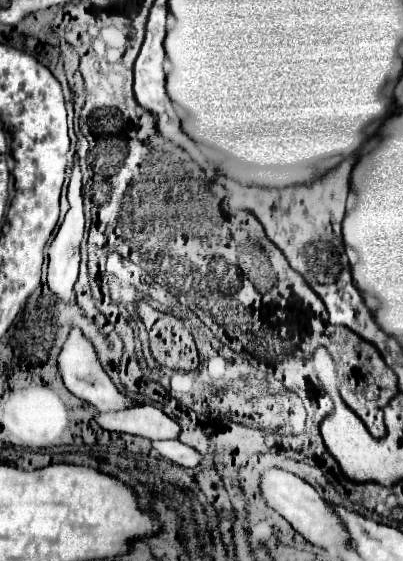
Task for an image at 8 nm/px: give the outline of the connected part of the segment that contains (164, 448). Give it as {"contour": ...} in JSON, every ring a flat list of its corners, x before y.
{"contour":[[158,440,154,442,154,450,166,458,172,460,178,466,184,468,196,468,202,462,202,454,186,444,182,444,180,440]]}

